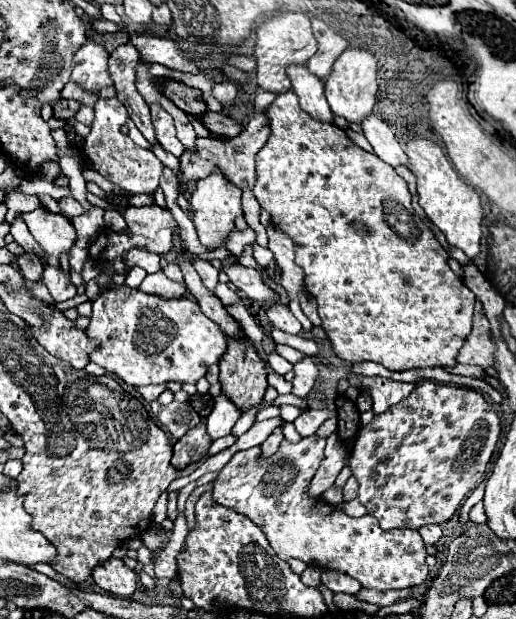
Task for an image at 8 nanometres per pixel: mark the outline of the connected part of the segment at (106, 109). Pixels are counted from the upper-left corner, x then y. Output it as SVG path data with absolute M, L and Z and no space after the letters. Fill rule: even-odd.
M99 97L94 106L94 119L91 133L83 145L81 155L91 163L91 169L101 173L115 185L121 185L129 193L155 193L163 173L163 163L153 155L153 151L141 149L129 135L121 133L119 124L125 124L128 112L117 97L105 99Z

